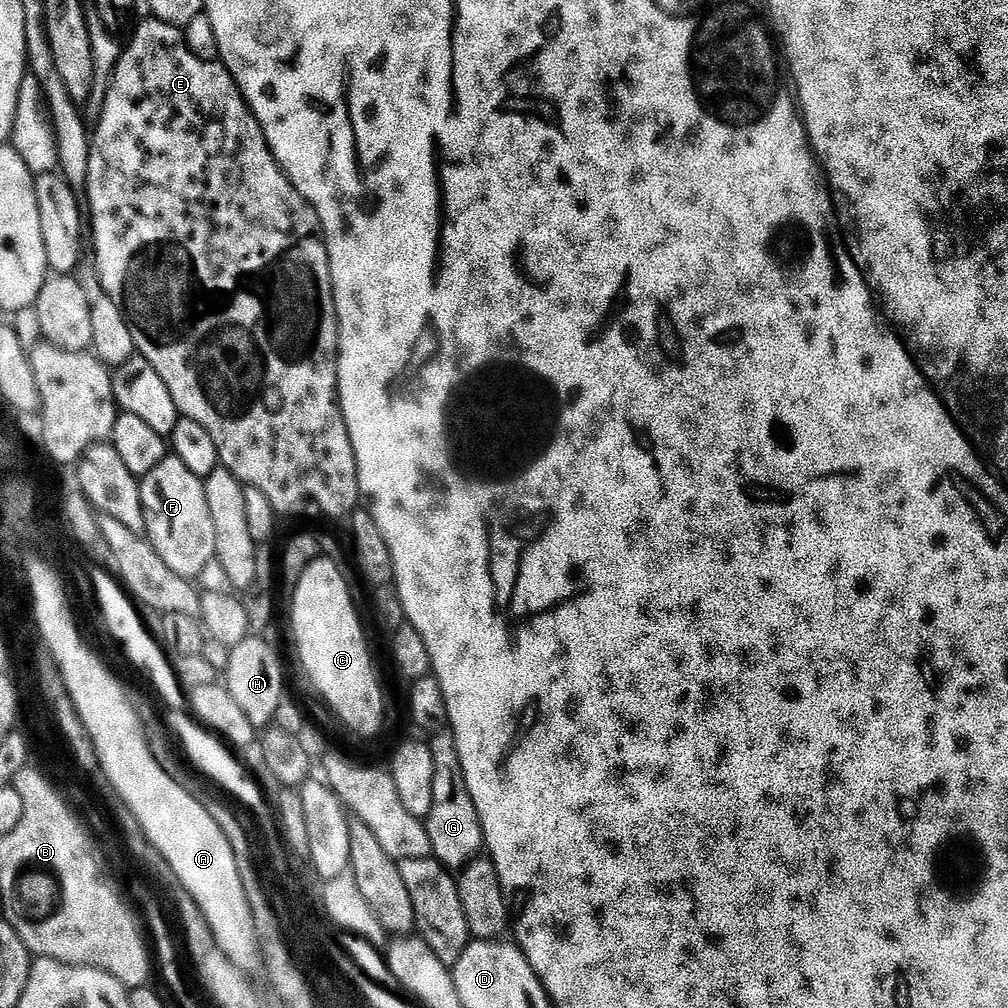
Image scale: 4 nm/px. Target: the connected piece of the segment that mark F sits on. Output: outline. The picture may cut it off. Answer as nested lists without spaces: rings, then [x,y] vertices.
[[[175,454],[165,455],[154,470],[150,470],[140,480],[140,493],[144,507],[144,527],[146,539],[152,548],[174,570],[174,574],[185,578],[199,577],[204,569],[213,563],[216,554],[216,531],[214,518],[210,514],[210,502],[206,498],[204,480],[196,476]]]

